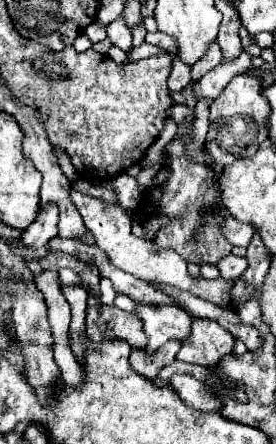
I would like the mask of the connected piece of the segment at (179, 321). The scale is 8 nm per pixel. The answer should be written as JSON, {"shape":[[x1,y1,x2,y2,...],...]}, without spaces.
{"shape":[[136,303,136,315,144,323,148,335,146,351,156,351,170,339,186,339,192,317,178,305,146,305]]}

